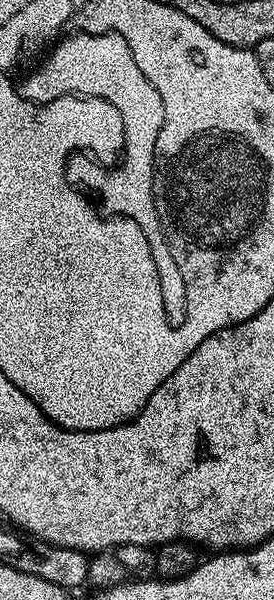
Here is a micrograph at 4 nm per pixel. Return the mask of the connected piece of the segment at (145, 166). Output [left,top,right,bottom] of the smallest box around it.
[16,32,187,325]

